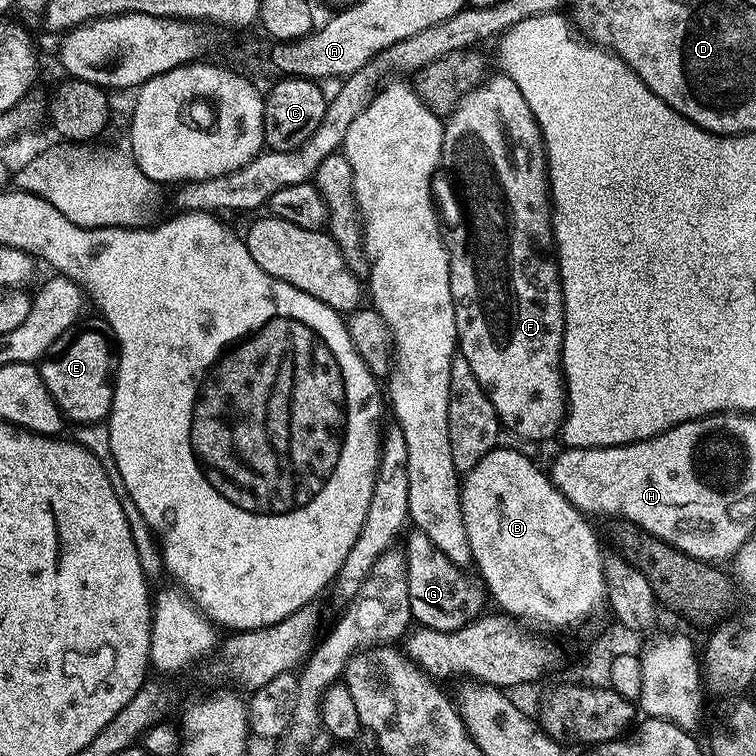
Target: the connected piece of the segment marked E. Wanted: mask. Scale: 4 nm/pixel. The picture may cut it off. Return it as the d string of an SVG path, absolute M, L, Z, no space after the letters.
M99 323L83 324L66 329L38 364L46 390L65 417L77 425L107 421L114 383L114 340L109 329Z

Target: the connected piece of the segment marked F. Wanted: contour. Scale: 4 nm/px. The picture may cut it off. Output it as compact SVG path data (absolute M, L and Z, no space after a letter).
M506 74L489 75L476 87L469 90L456 104L456 108L444 120L444 141L440 155L440 168L452 176L437 174L432 178L432 199L444 233L444 243L448 250L450 266L450 294L454 302L454 322L456 323L456 343L459 355L470 362L474 378L490 398L494 410L500 416L501 425L524 440L548 440L561 431L566 415L566 385L562 367L562 342L564 341L564 295L560 285L560 270L554 255L552 239L552 198L548 182L548 157L544 155L544 139L540 133L540 123L534 118L522 90Z

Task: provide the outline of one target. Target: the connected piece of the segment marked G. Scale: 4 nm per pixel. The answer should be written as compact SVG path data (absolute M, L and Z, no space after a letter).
M412 530L407 536L408 541L402 544L402 551L406 558L413 621L426 628L453 632L481 615L485 611L484 600L486 601L481 585L475 579L472 581L461 565L442 554L442 550L438 550L438 546L434 546L434 542L430 542L424 532Z

